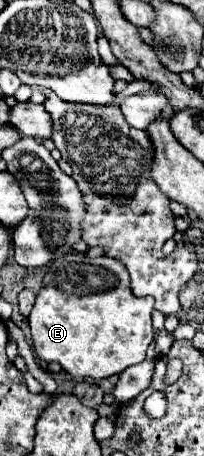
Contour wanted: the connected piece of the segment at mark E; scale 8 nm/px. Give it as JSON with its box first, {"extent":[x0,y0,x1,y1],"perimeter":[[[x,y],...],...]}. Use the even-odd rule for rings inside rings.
{"extent":[27,252,155,380],"perimeter":[[[85,252],[65,254],[49,264],[49,270],[43,278],[43,288],[39,290],[33,310],[27,318],[31,326],[33,350],[37,358],[61,364],[61,368],[75,380],[81,380],[85,376],[101,380],[113,374],[121,374],[127,366],[141,364],[145,360],[145,352],[155,336],[151,326],[153,306],[153,298],[139,298],[133,294],[129,286],[129,274],[125,266],[121,266],[121,262],[115,258],[89,258]]]}

